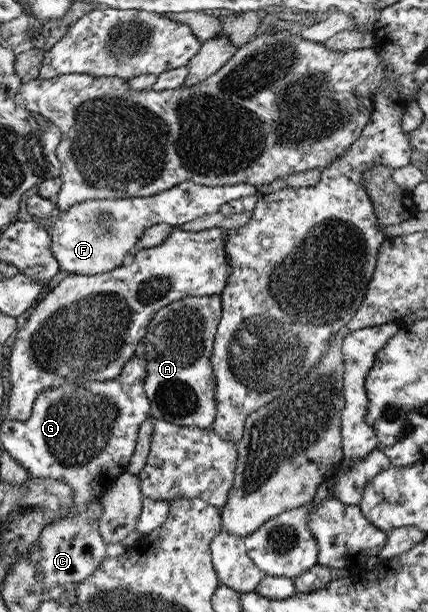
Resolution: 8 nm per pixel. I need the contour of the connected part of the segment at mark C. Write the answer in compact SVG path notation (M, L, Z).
M90 505L81 514L71 519L53 522L42 529L40 534L39 561L36 563L39 575L43 577L41 589L53 596L67 583L81 582L92 575L107 557L106 544L100 533L100 520L104 517L102 505Z

